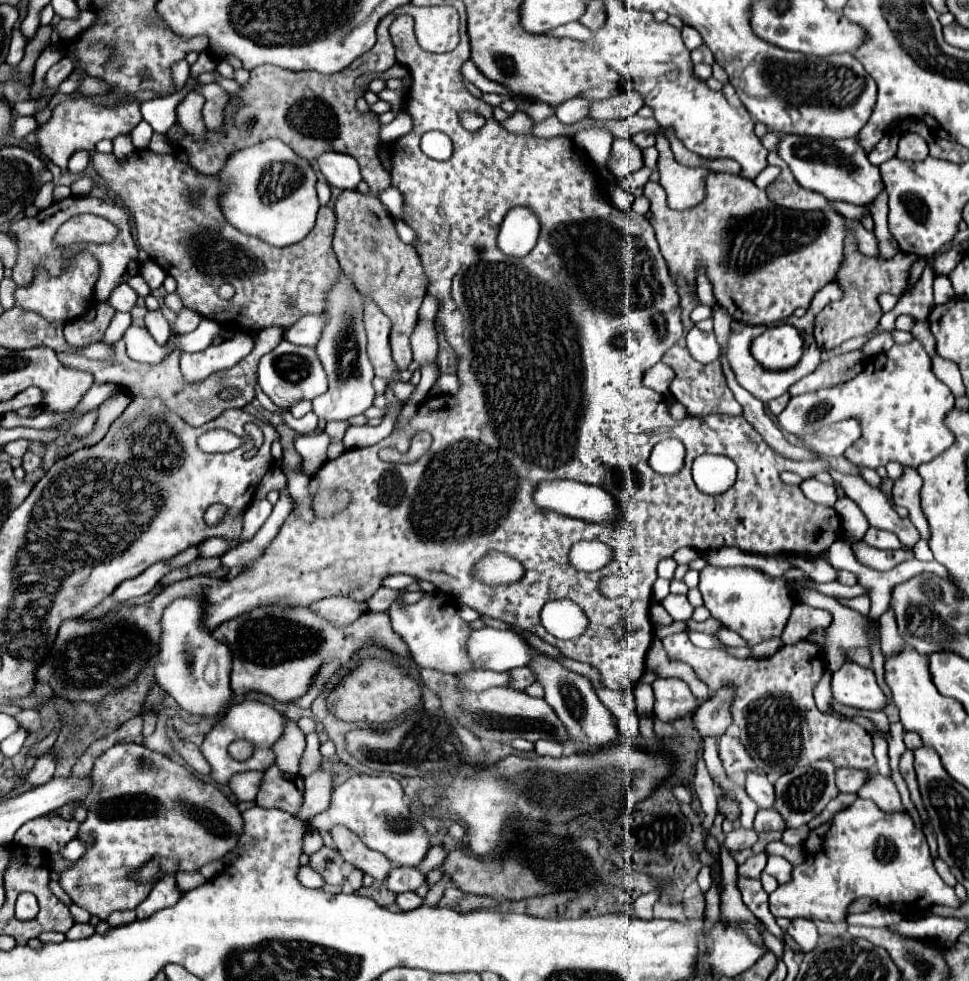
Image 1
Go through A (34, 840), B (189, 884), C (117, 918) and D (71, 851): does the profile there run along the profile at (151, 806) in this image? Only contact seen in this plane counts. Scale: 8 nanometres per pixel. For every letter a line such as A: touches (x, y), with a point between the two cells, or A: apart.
A: touches (77, 830)
B: touches (186, 872)
C: touches (119, 909)
D: touches (85, 849)

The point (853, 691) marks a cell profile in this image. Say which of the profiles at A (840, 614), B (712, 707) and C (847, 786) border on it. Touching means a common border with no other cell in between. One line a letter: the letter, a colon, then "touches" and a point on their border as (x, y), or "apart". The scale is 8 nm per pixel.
A: touches (841, 665)
B: apart
C: apart

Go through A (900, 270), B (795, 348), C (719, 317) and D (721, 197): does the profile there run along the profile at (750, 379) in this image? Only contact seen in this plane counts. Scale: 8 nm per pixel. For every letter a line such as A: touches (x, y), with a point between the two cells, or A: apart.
A: touches (816, 343)
B: touches (772, 369)
C: touches (727, 339)
D: touches (755, 325)

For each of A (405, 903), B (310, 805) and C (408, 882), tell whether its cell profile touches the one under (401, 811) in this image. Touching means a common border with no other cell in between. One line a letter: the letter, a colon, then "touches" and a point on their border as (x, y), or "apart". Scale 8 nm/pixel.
A: apart
B: touches (327, 806)
C: touches (404, 865)

